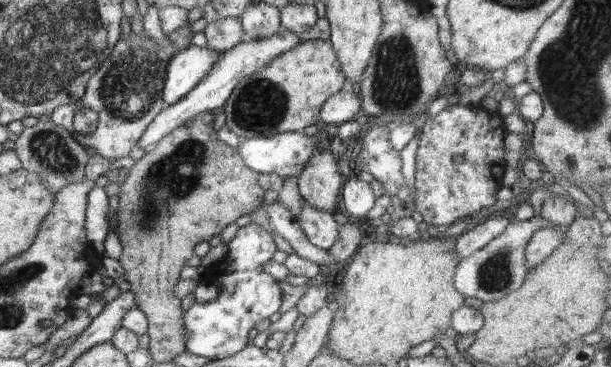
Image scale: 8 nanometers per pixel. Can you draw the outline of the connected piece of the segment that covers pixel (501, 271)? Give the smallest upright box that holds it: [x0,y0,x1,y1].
[454,216,552,302]

